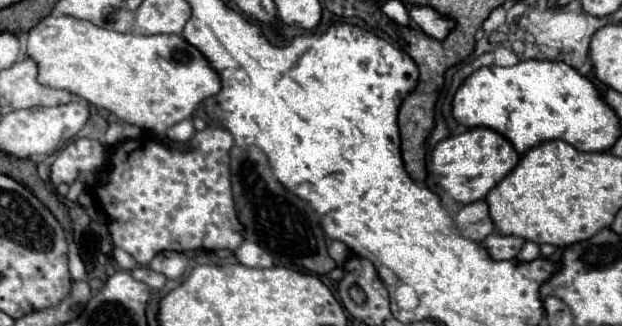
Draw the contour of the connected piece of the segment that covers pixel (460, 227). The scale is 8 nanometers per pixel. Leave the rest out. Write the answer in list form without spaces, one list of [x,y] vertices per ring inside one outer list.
[[[477,200],[473,204],[463,206],[455,216],[455,230],[469,240],[483,242],[495,230],[495,224],[489,216],[487,202]]]

